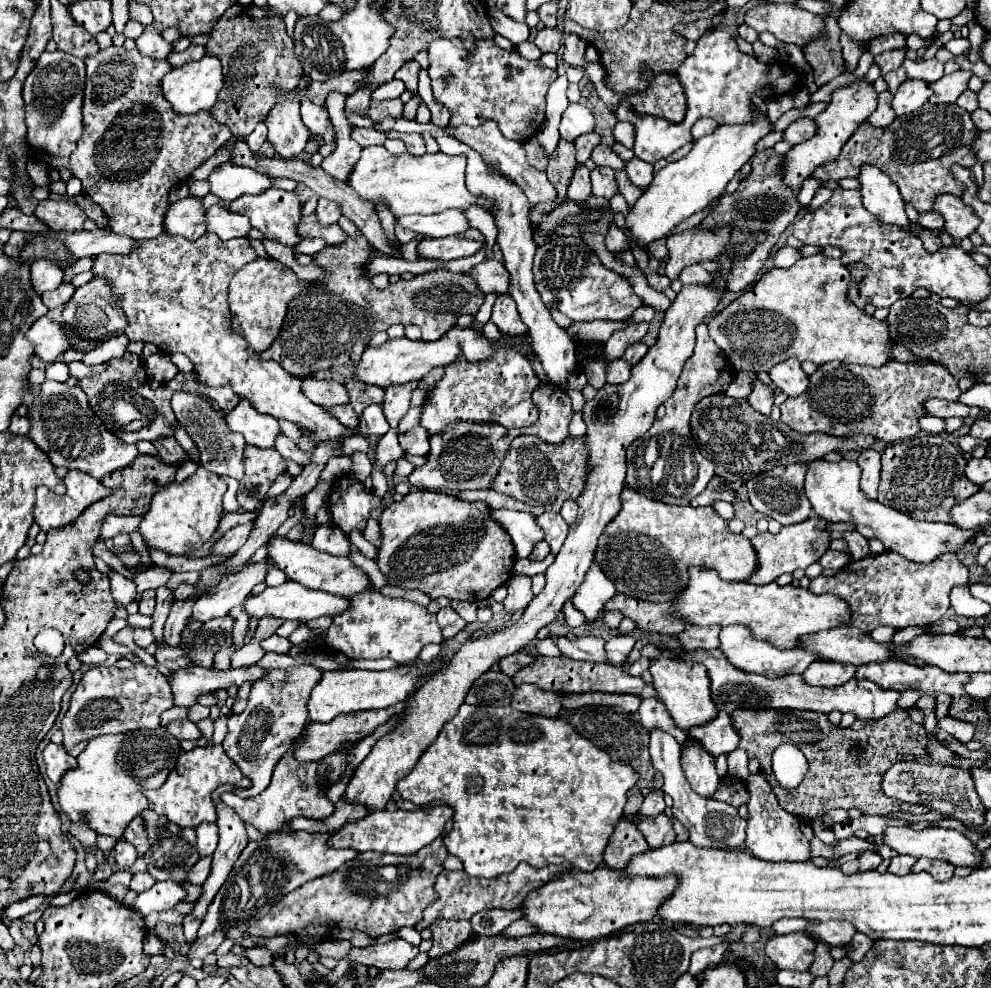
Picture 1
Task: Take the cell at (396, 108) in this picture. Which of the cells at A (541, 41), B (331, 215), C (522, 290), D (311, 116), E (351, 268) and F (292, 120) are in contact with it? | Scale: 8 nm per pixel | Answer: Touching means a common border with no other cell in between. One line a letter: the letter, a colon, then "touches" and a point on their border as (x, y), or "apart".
A: apart
B: apart
C: touches (389, 117)
D: apart
E: apart
F: apart

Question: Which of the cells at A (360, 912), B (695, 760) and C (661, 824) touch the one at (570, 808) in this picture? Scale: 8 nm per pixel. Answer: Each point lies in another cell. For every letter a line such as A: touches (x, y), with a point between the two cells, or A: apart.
A: touches (445, 846)
B: apart
C: apart

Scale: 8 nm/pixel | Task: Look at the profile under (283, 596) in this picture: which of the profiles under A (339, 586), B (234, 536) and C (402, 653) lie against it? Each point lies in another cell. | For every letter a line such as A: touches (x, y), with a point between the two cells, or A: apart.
A: touches (317, 590)
B: apart
C: touches (345, 611)

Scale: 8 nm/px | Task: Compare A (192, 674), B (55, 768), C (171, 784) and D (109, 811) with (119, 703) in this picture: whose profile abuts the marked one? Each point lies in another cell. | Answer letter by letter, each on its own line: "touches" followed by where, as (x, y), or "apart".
A: touches (171, 692)
B: touches (67, 752)
C: apart
D: touches (117, 733)

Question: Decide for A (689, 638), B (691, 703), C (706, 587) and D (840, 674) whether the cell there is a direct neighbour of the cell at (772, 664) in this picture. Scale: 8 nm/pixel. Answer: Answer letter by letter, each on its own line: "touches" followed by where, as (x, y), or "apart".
A: touches (719, 637)
B: apart
C: touches (760, 639)
D: touches (808, 665)

